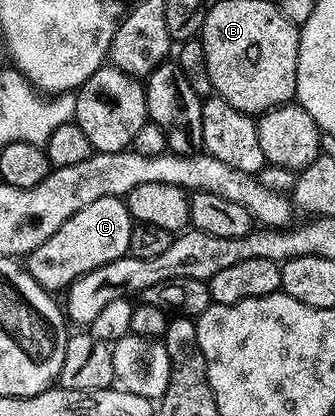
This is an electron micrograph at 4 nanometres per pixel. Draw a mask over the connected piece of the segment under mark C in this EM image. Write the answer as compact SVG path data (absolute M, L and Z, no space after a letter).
M102 196L94 200L94 204L86 204L82 212L74 212L70 220L54 232L54 236L38 244L38 248L26 256L28 275L44 290L67 291L72 283L86 276L86 272L94 272L94 268L102 268L102 264L125 257L133 225L132 213L128 211L128 203L123 197Z

